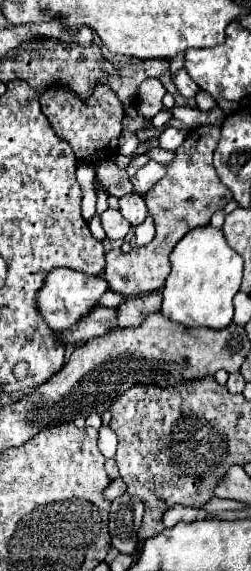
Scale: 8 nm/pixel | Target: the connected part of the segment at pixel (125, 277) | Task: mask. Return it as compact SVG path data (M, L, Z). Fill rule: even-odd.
M198 126L188 132L186 142L176 150L174 160L168 164L166 176L146 194L146 204L156 224L154 240L146 246L134 248L130 254L122 254L122 250L110 250L106 254L104 278L108 280L110 290L124 296L140 296L160 290L170 274L168 256L180 238L198 226L210 224L210 216L232 200L232 192L220 182L212 164L212 152L218 140L218 126Z

